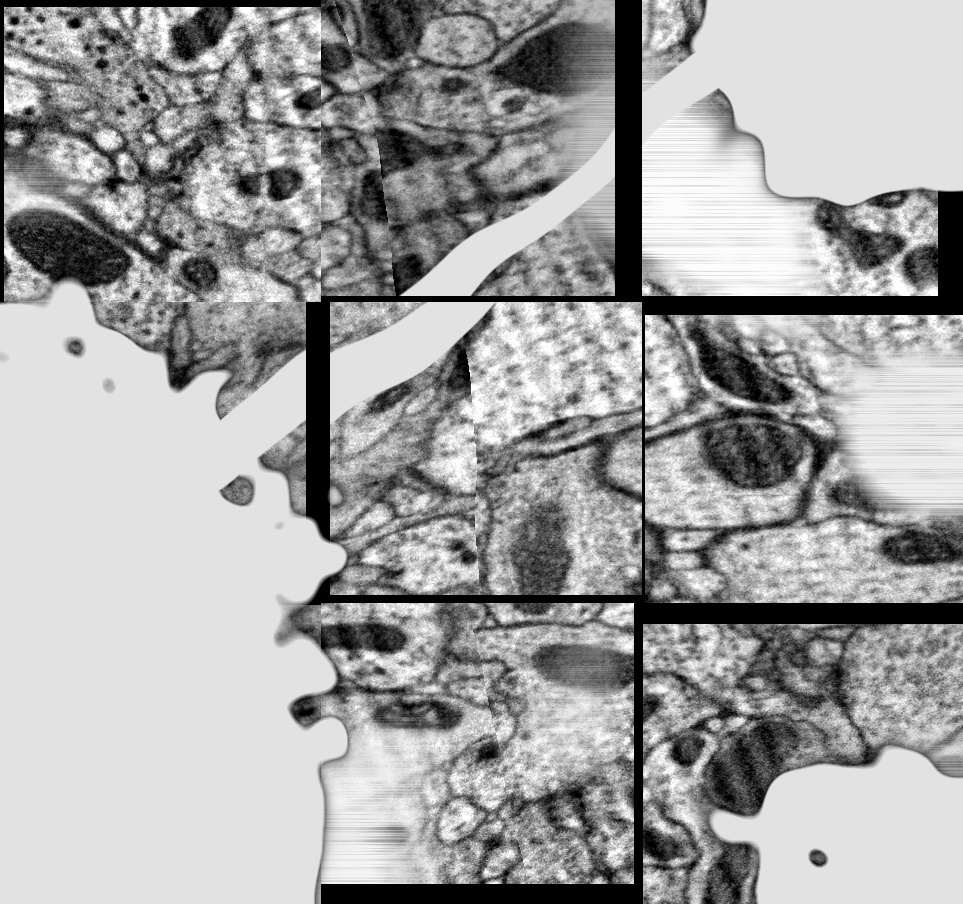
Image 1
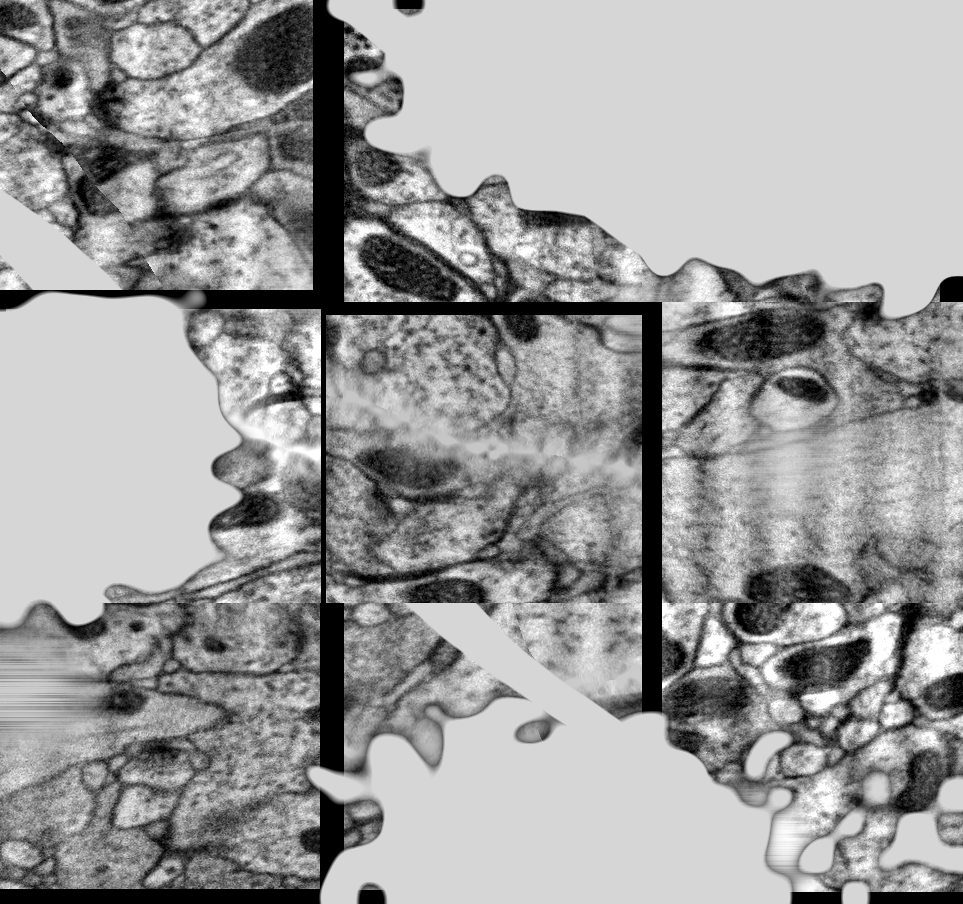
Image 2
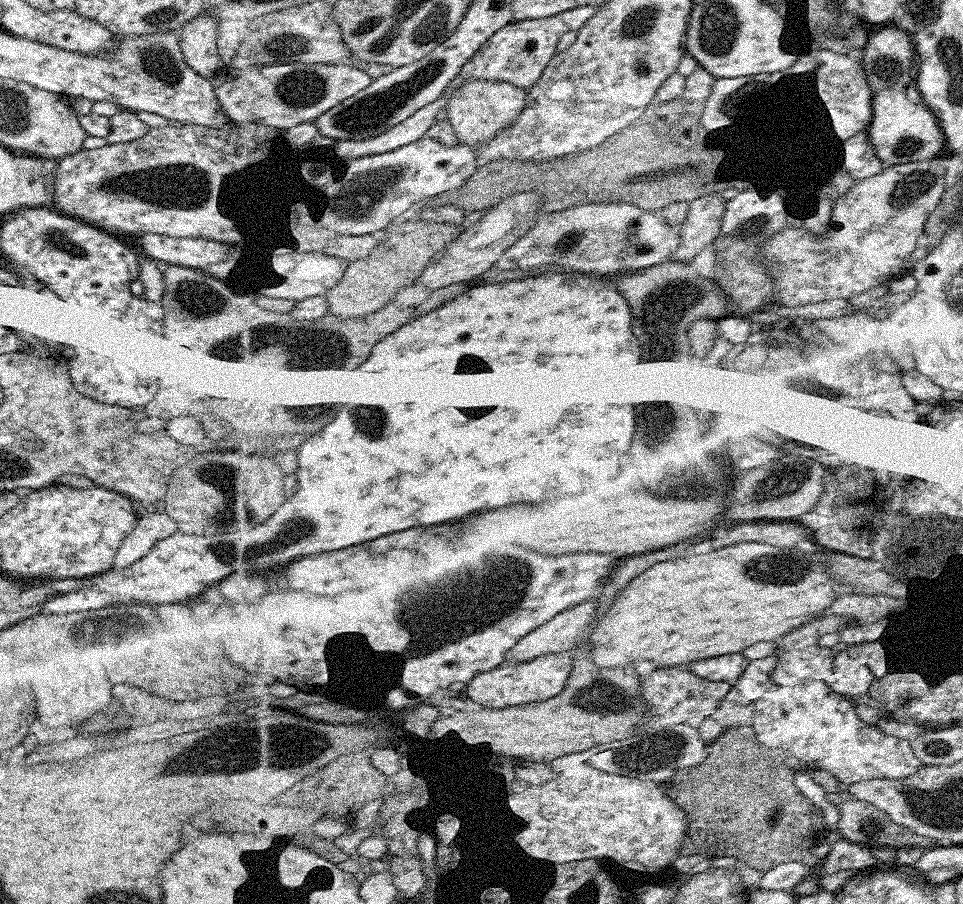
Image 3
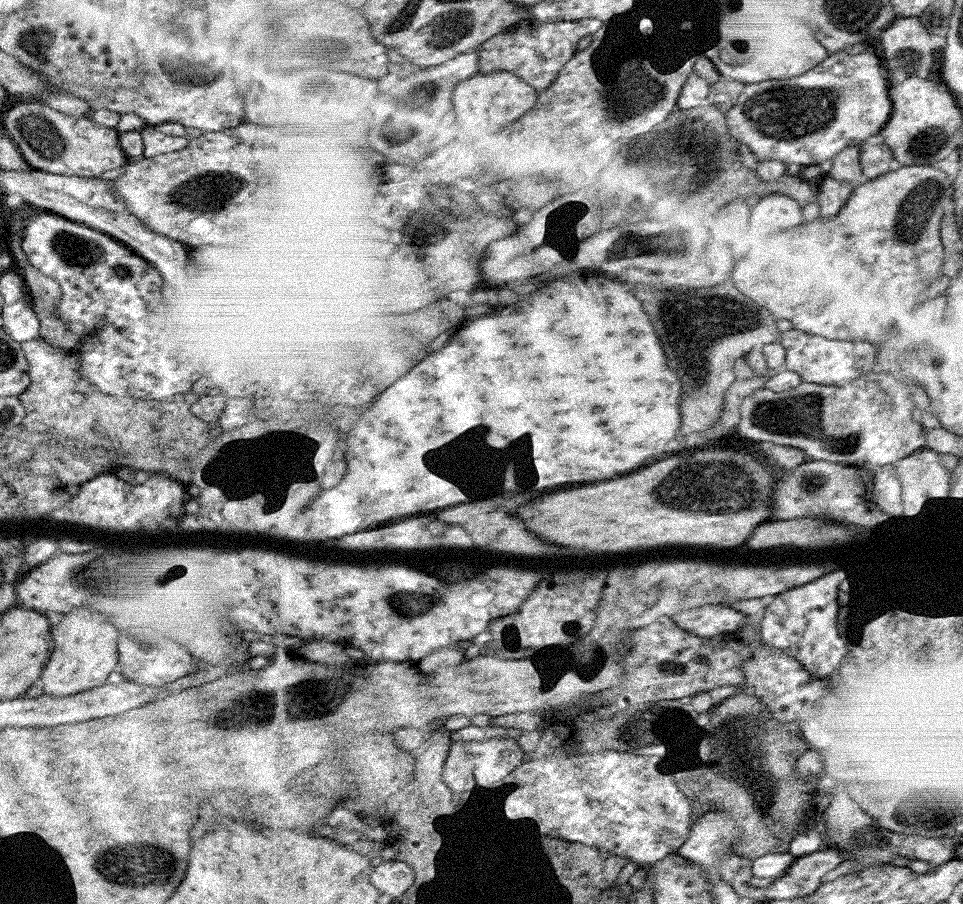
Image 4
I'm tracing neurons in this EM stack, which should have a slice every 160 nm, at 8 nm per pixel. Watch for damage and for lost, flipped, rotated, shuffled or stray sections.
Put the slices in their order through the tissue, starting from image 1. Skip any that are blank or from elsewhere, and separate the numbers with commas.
1, 2, 4, 3

